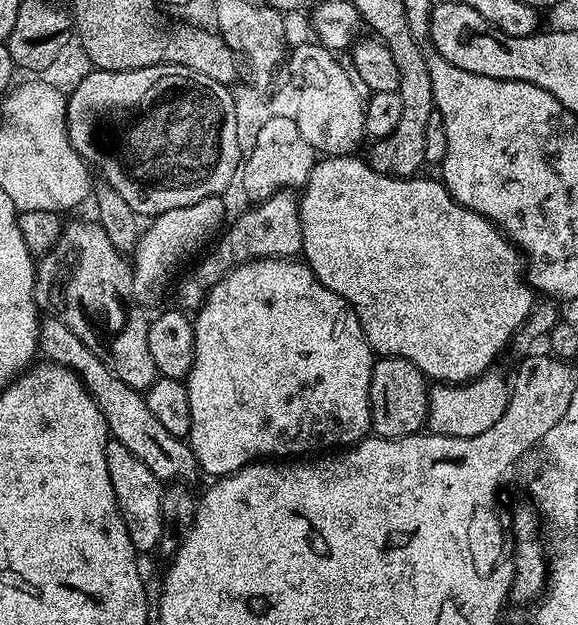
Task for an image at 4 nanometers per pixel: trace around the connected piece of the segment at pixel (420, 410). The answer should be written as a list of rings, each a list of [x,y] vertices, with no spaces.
[[[392,355],[376,358],[371,370],[369,405],[371,406],[371,431],[380,439],[400,439],[418,435],[427,422],[429,380],[407,359]]]

